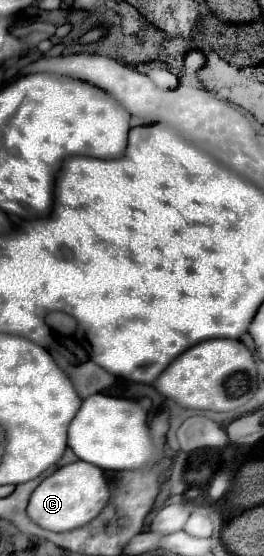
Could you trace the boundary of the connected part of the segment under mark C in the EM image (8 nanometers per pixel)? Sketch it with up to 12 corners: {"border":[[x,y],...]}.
{"border":[[76,461],[32,493],[48,531],[90,523],[108,501],[102,469]]}

